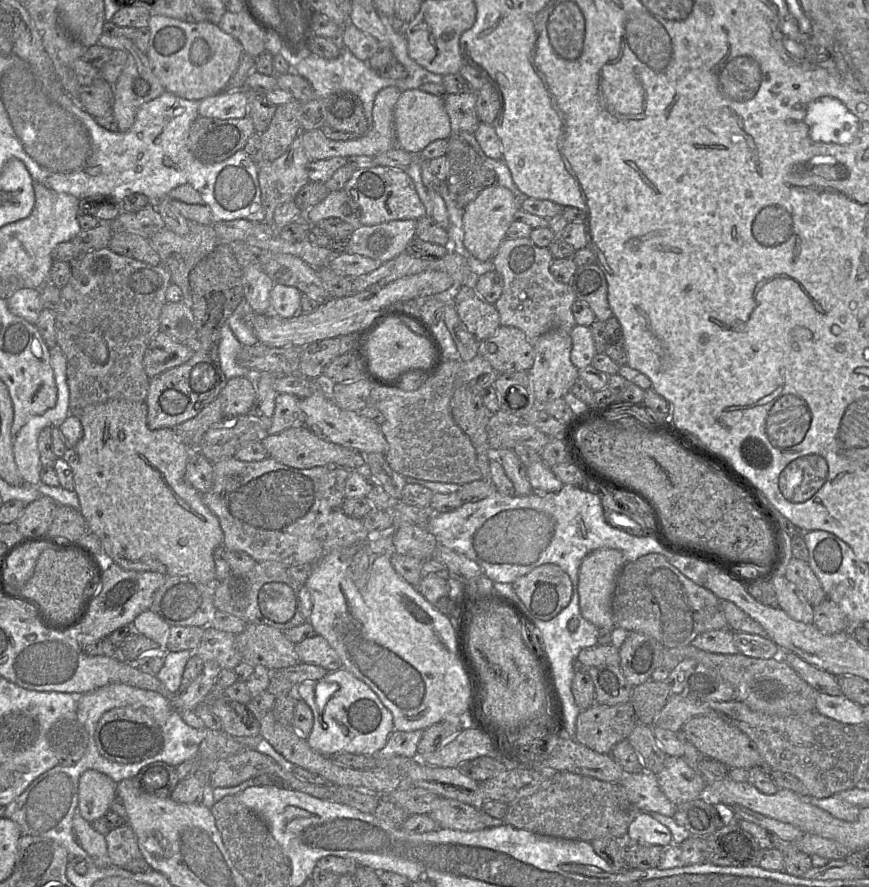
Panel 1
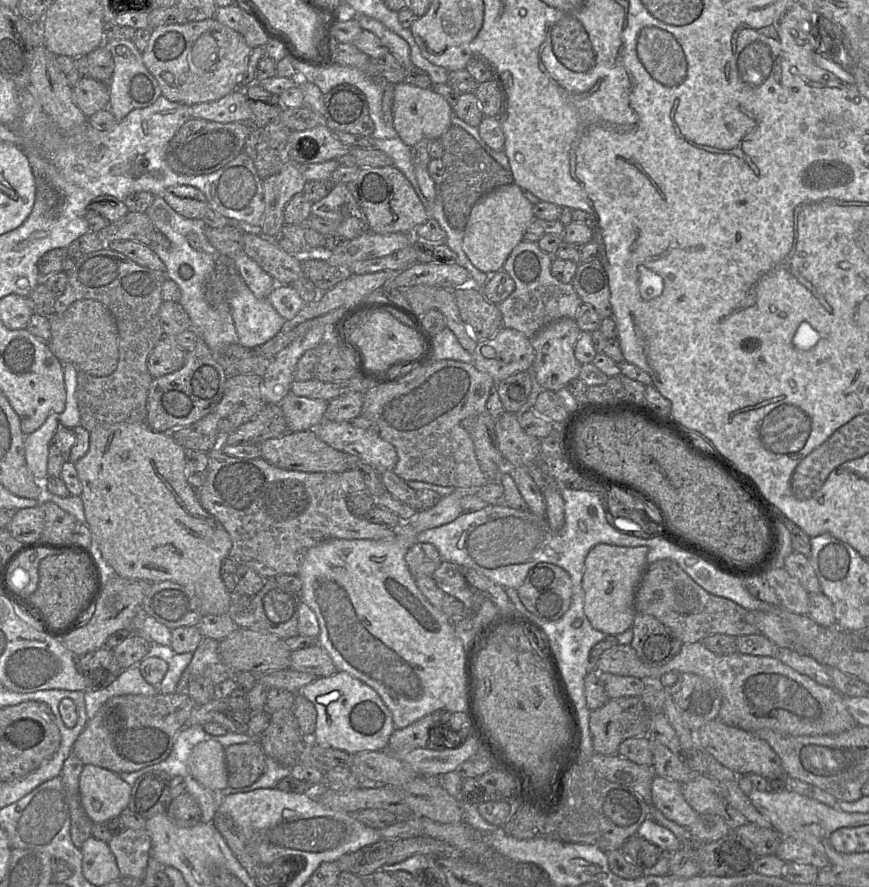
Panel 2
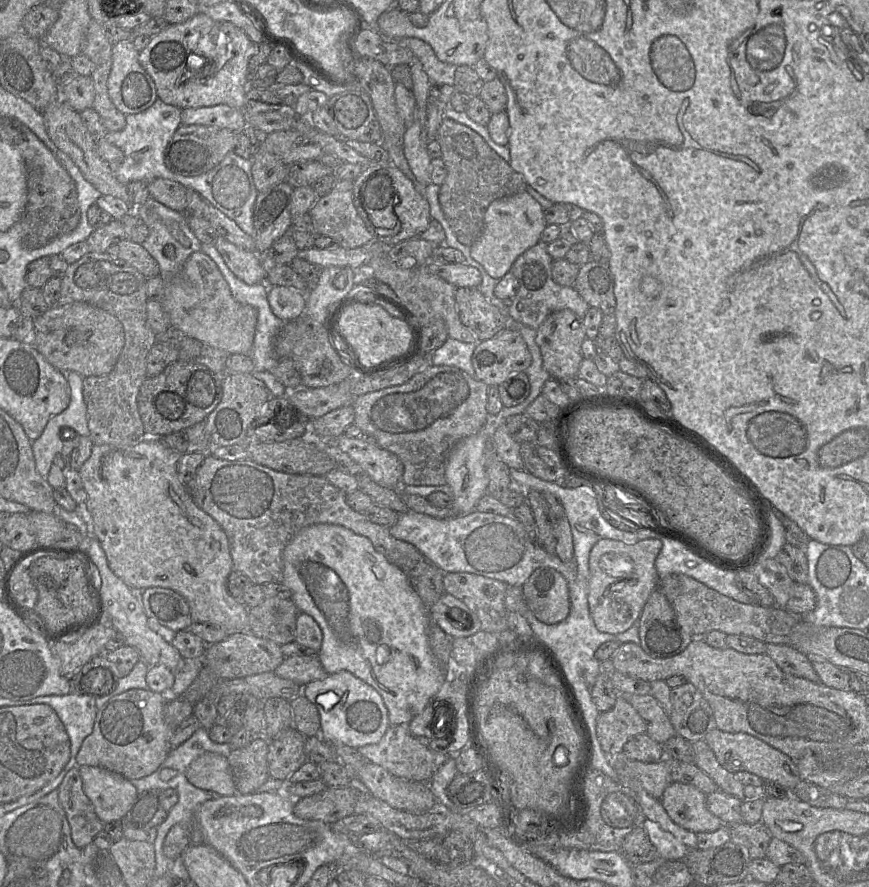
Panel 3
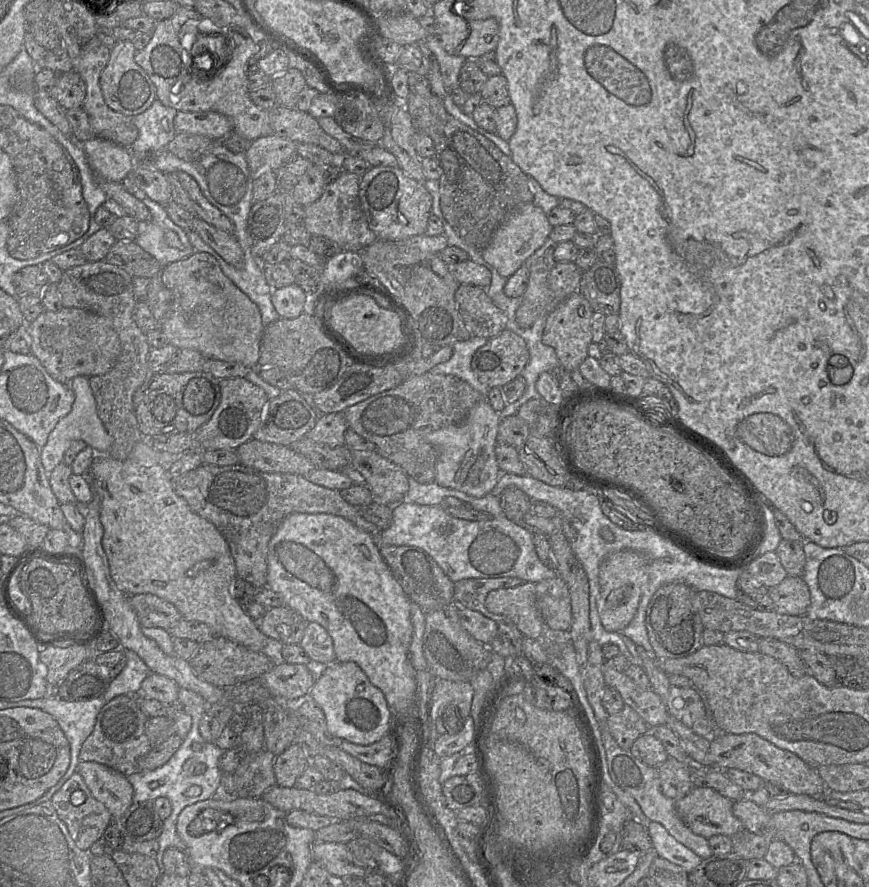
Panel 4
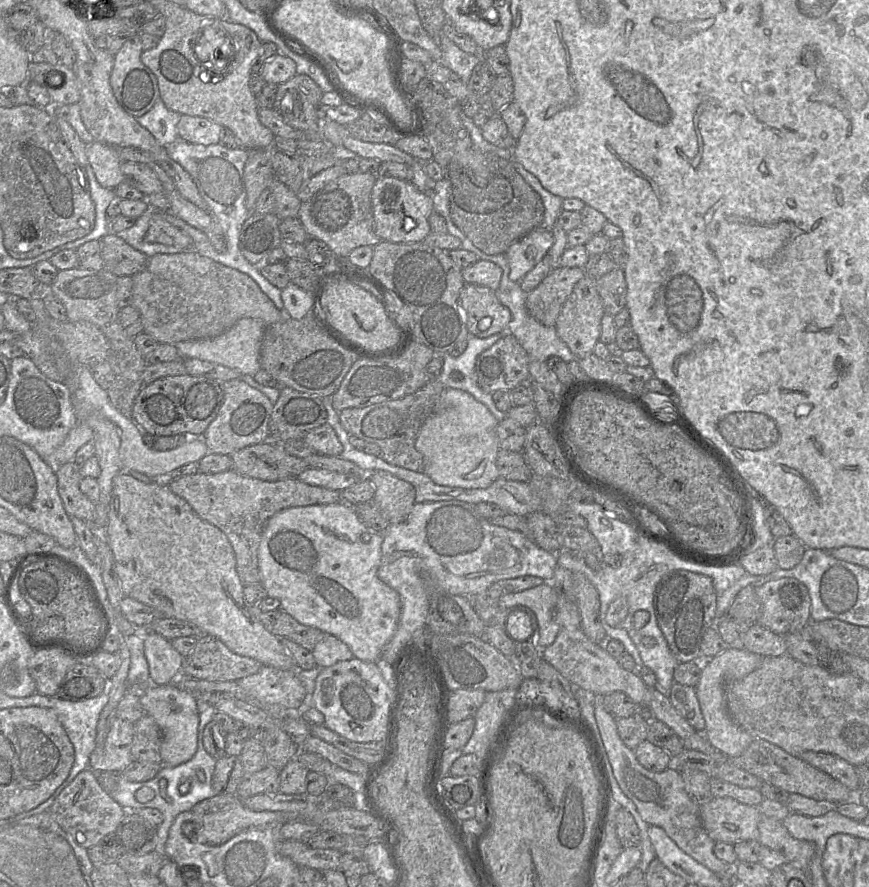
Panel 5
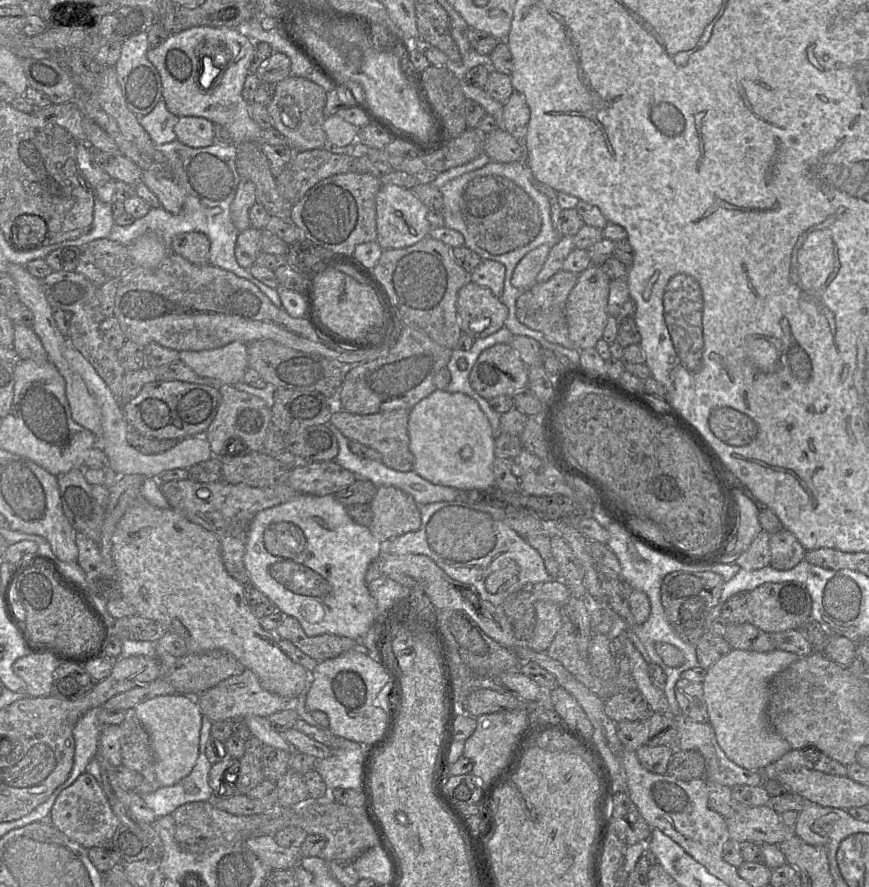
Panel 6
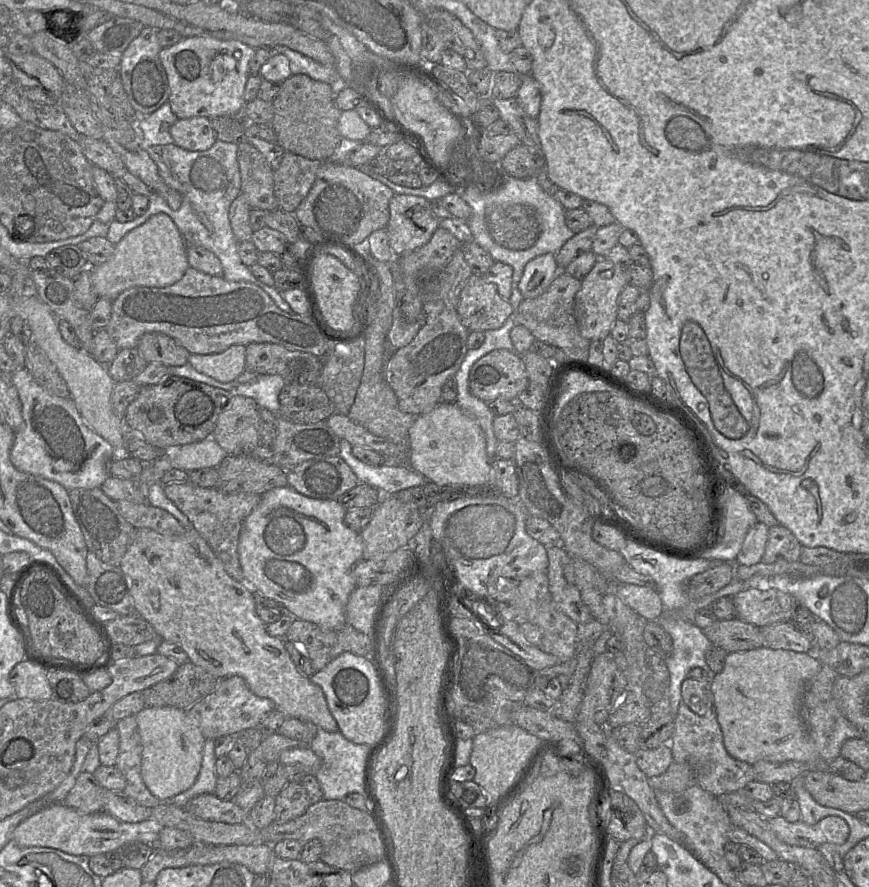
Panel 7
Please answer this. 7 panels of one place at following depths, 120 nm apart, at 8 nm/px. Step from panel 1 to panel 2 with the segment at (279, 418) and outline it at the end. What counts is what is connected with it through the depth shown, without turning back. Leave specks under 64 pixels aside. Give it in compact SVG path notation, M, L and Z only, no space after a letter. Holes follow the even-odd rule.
M289 392L279 404L285 416L288 432L314 430L323 421L328 401L296 396Z

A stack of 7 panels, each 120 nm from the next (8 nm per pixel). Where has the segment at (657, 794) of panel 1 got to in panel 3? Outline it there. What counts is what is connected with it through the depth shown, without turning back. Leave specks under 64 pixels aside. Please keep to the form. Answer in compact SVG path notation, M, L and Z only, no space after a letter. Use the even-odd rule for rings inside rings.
M671 782L660 799L670 819L693 833L713 832L722 821L706 805L706 794L692 785Z

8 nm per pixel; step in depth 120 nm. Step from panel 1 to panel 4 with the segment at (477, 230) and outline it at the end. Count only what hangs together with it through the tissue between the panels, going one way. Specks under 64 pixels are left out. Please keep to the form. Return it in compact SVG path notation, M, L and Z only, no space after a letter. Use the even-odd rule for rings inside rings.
M523 204L513 210L497 228L489 245L481 251L483 259L508 279L545 243L552 229L546 213L539 206Z

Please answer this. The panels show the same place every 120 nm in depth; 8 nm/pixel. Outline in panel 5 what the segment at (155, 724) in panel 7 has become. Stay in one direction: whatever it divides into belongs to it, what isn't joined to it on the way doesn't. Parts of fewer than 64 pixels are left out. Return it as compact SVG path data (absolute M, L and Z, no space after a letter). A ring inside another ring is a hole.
M149 683L139 693L146 715L155 720L162 733L160 756L163 766L175 767L191 760L197 751L199 713L196 698L173 683Z

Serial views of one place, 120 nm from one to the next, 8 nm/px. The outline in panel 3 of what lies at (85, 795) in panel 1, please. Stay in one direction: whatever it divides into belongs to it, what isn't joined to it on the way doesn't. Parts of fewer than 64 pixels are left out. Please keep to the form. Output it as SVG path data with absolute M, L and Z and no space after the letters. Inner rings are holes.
M82 765L80 774L83 790L104 823L121 820L138 792L136 787L122 775L102 767Z

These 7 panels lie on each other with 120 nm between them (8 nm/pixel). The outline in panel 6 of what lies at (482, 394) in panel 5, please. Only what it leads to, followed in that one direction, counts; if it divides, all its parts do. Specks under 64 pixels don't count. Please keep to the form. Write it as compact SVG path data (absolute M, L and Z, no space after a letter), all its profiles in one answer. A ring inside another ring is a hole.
M506 326L485 338L475 340L470 350L453 349L447 368L451 374L451 381L446 390L451 393L461 392L473 398L487 416L493 431L494 440L502 433L500 416L493 410L485 398L481 397L470 385L469 375L477 358L485 349L498 343L510 343L512 333Z

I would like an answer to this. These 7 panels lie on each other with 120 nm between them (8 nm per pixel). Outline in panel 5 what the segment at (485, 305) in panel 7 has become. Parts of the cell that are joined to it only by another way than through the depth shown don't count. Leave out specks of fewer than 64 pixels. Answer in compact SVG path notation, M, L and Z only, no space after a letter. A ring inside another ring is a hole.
M464 284L459 306L470 336L487 338L504 334L512 320L510 310L496 297L495 291L478 284Z

